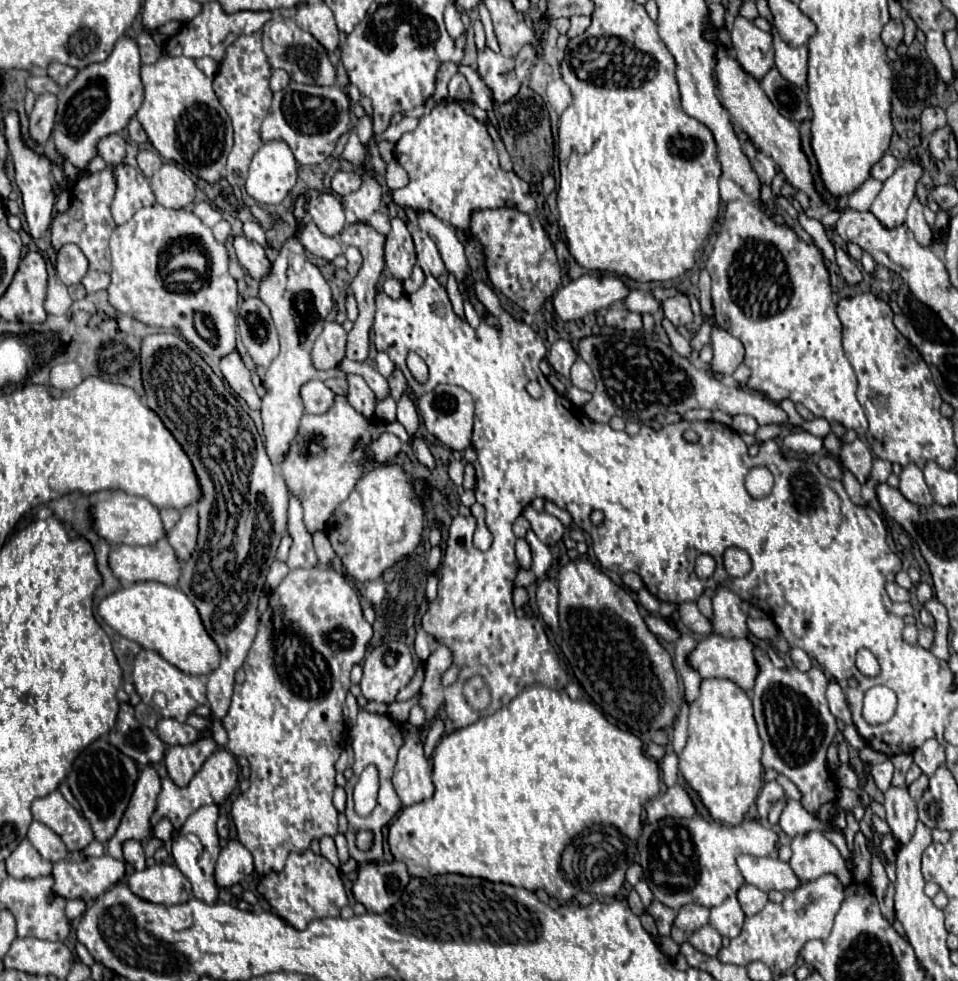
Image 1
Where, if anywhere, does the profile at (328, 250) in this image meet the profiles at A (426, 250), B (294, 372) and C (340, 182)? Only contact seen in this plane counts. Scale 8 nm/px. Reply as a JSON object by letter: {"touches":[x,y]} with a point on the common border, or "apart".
{"A":"apart","B":{"touches":[300,242]},"C":"apart"}

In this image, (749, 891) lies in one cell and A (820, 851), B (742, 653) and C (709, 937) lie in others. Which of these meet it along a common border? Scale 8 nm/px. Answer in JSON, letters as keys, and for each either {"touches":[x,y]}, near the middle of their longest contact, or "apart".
{"A":"apart","B":"apart","C":"apart"}

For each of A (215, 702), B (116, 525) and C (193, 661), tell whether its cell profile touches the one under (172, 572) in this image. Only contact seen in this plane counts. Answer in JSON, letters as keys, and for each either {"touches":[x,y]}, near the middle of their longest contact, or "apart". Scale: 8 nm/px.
{"A":{"touches":[180,574]},"B":{"touches":[140,545]},"C":{"touches":[151,580]}}

